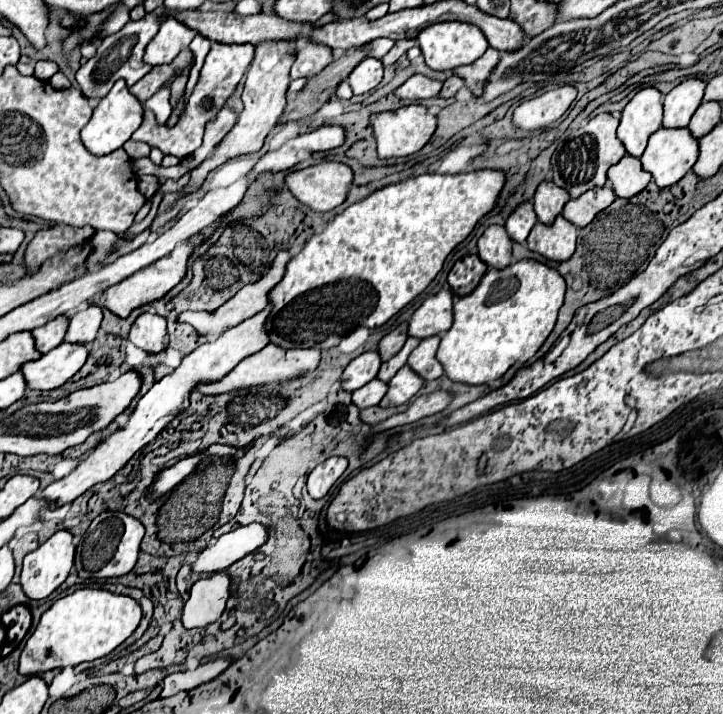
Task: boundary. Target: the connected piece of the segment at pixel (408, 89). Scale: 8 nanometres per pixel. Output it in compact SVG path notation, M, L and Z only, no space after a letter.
M415 75L415 77L407 79L395 91L395 95L399 99L429 99L441 91L441 85L443 85L441 81L433 81L433 79L427 79L423 75Z

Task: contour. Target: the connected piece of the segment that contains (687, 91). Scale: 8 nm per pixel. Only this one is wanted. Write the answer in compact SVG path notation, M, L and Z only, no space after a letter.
M691 77L679 83L673 91L669 91L663 97L663 127L667 129L687 127L689 119L701 105L703 89L705 89L705 83Z

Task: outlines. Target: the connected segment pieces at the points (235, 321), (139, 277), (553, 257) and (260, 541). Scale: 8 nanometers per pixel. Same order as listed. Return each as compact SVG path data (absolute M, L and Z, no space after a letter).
M279 251L277 257L275 257L275 261L273 261L273 265L269 267L269 271L267 271L265 277L261 277L261 279L259 279L257 283L253 283L253 285L245 285L235 297L231 297L227 303L223 303L215 313L205 313L205 311L185 311L183 315L189 315L189 317L191 317L189 323L195 327L195 331L197 331L199 335L209 335L209 337L217 337L217 335L221 335L223 331L227 331L227 329L239 325L241 321L253 317L255 313L259 313L261 309L265 309L265 307L269 305L269 291L283 279L283 275L285 275L285 265L289 263L289 259L291 259L291 255L289 255L287 251Z
M203 231L197 233L195 237L191 237L189 243L175 247L175 249L173 249L169 255L165 255L163 259L159 259L159 261L155 261L153 265L149 265L149 267L137 271L135 275L123 279L121 283L111 285L109 289L105 289L99 299L89 299L89 305L97 305L97 307L101 307L101 309L111 311L113 315L117 315L117 317L121 317L121 319L127 319L133 309L143 307L143 305L147 305L147 303L153 303L153 301L165 297L175 285L181 283L181 279L183 279L185 273L187 273L187 259L193 255L193 251L195 251L205 239L207 239L207 235L205 235Z
M559 215L553 225L537 223L527 237L527 247L529 251L539 253L549 261L563 263L571 257L571 253L575 253L575 239L577 229L573 225L567 225L567 221L563 221L563 215Z
M251 523L221 535L213 545L199 553L195 563L191 563L195 573L217 573L231 567L235 561L257 551L267 543L269 529L261 523Z

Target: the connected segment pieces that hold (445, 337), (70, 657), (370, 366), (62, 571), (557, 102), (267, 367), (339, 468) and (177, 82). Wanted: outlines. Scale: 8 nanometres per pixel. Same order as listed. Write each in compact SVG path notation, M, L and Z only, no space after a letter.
M525 259L509 265L503 271L489 269L473 293L453 299L453 325L447 333L441 335L441 343L435 355L443 367L443 373L453 383L485 385L493 379L503 377L515 363L529 361L553 331L557 311L563 305L563 295L563 277L559 277L559 273L555 273L555 269L547 267L545 263Z
M77 589L75 593L55 601L51 609L43 613L35 633L27 639L17 671L29 677L105 657L137 629L139 621L141 607L135 599L105 589Z
M373 349L373 351L367 351L359 357L355 357L343 371L341 375L341 389L347 391L347 393L353 393L355 389L363 387L365 383L369 383L371 379L377 377L377 371L379 371L379 365L381 365L381 359L379 359L379 353Z
M57 531L23 561L21 587L29 599L49 597L69 575L75 559L73 535Z
M563 85L543 93L541 97L529 99L515 109L513 123L525 131L535 131L539 127L551 125L569 109L575 95L577 95L575 87Z
M267 345L265 349L249 355L247 359L243 359L235 369L231 369L221 381L213 381L213 383L199 383L195 385L195 389L203 395L219 395L219 393L227 393L227 391L235 391L235 389L247 389L251 385L263 385L263 383L273 383L273 381L289 381L295 379L307 371L313 371L319 365L319 349L311 348L295 348L283 349L277 345Z
M329 457L323 463L319 463L313 473L307 477L307 491L313 499L323 499L327 491L333 487L333 483L343 475L347 469L345 457Z
M191 66L185 68L182 73L175 78L174 82L170 84L171 88L171 97L170 97L170 103L175 107L177 105L177 101L182 97L186 83L188 81L188 76L190 72Z

